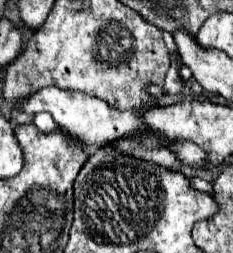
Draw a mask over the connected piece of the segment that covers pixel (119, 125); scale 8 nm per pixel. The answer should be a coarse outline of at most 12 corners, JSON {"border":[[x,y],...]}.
{"border":[[41,88],[23,104],[27,114],[51,112],[83,146],[135,136],[137,112],[105,100]]}

